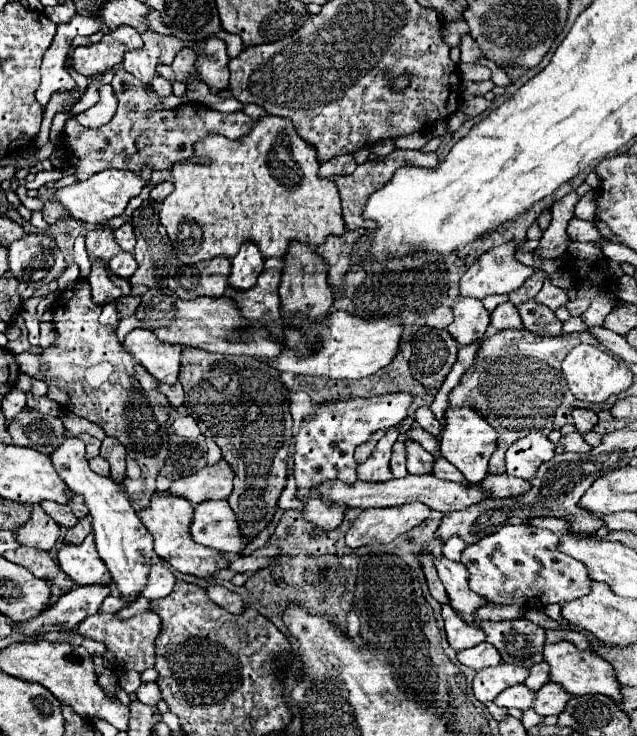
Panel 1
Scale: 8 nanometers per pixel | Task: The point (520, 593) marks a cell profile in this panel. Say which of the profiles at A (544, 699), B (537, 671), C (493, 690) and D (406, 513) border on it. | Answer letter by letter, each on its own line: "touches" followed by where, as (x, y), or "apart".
A: apart
B: apart
C: apart
D: apart

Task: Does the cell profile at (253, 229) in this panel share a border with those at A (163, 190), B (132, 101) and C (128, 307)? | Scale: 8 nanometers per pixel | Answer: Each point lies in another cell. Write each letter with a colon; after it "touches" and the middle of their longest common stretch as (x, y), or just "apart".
A: touches (171, 191)
B: touches (221, 135)
C: apart

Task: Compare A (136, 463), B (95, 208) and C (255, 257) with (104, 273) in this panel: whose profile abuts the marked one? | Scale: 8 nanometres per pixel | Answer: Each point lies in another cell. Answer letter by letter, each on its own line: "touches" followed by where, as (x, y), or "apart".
A: touches (91, 295)
B: apart
C: apart

